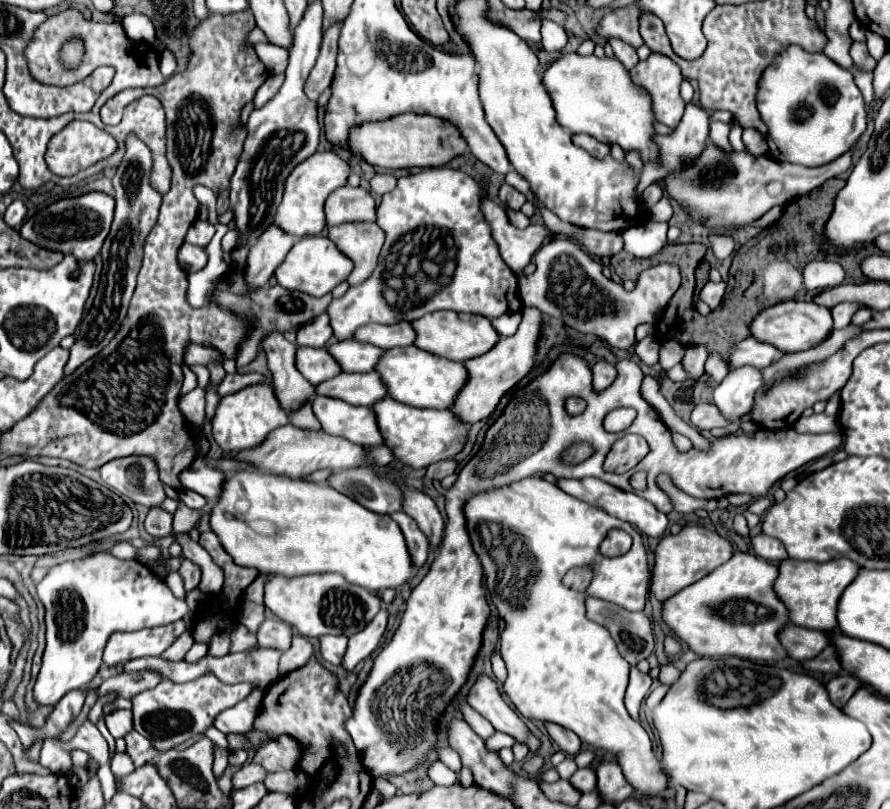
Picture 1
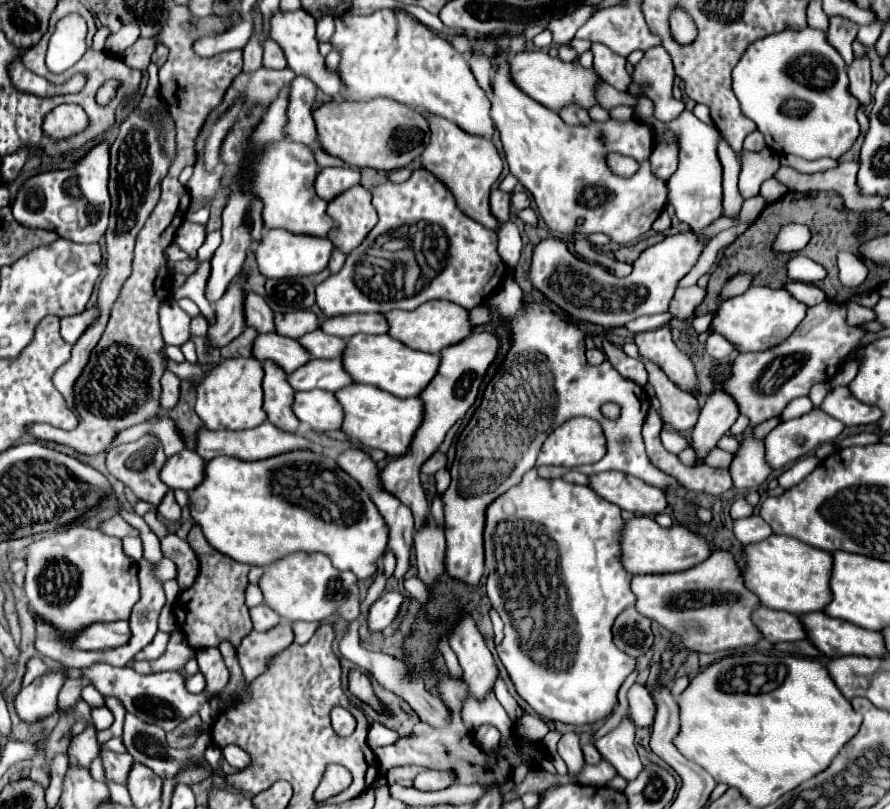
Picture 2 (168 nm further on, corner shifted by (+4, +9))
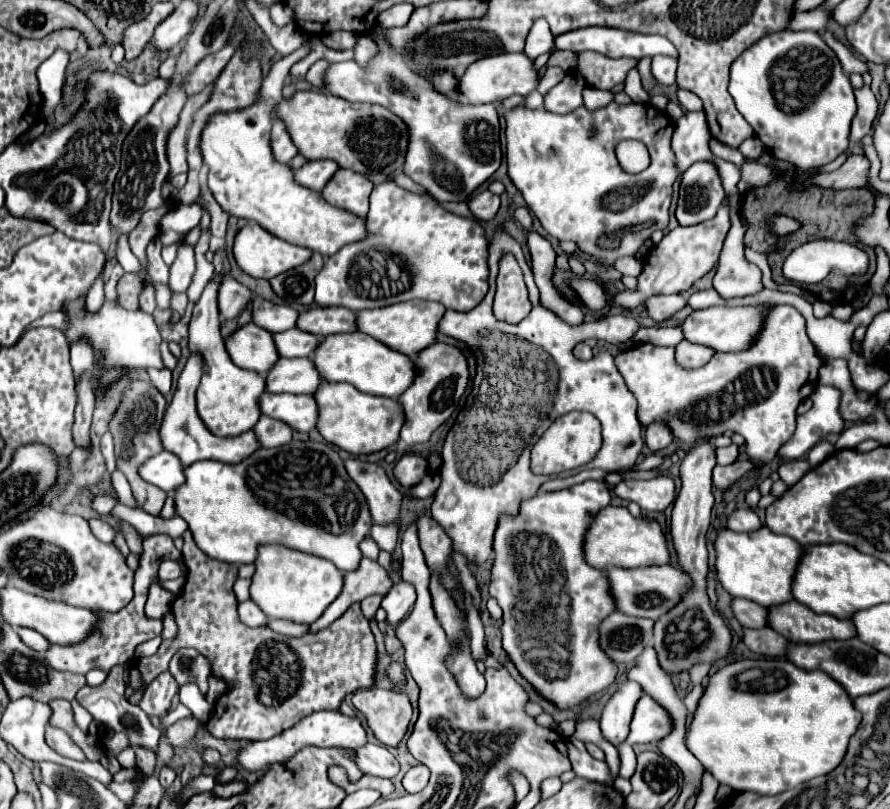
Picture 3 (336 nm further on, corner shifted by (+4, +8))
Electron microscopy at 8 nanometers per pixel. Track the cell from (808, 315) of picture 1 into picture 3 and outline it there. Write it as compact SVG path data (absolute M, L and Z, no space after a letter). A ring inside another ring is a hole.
M711 306L711 308L701 308L701 310L693 310L685 322L681 324L683 330L683 338L693 342L693 344L703 344L713 348L715 352L739 352L745 350L753 344L753 340L757 338L757 332L761 330L761 320L763 320L763 312L767 310L767 306L739 306L739 308L729 308L729 306Z

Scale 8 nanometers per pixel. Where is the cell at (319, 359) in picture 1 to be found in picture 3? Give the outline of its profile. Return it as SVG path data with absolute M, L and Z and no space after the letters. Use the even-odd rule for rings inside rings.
M253 322L229 334L225 338L225 350L229 350L233 364L259 374L267 374L279 358L273 336L263 328L257 328Z

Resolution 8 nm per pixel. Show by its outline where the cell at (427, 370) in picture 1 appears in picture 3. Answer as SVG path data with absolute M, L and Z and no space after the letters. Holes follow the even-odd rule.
M347 332L321 338L311 360L317 368L317 374L327 382L349 382L361 392L387 396L393 400L397 400L401 392L413 384L415 378L415 364L409 356L387 348L383 342L363 332Z

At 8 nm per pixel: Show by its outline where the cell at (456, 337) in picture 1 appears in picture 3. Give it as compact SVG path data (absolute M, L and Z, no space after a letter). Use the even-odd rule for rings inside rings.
M409 300L385 308L373 308L365 312L357 312L357 330L377 338L385 346L403 352L407 356L419 354L423 348L427 348L431 342L435 342L437 336L437 326L441 316L445 314L445 306L437 302L427 302L427 300Z

